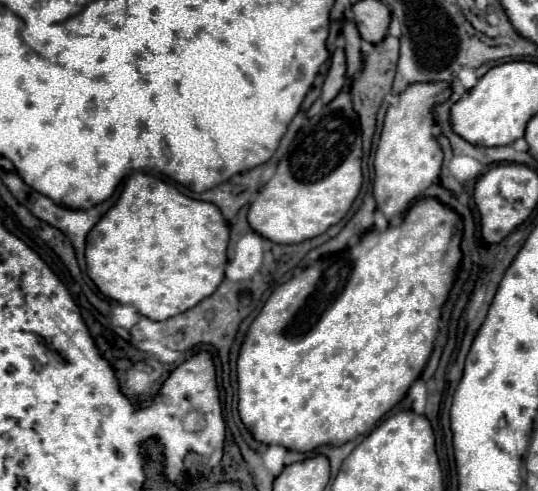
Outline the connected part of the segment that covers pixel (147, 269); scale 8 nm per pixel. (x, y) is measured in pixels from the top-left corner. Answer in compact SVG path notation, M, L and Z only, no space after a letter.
M131 173L117 203L87 235L87 273L105 297L133 305L151 321L163 321L195 307L221 285L225 277L227 243L227 221L213 203L195 201L153 175Z

